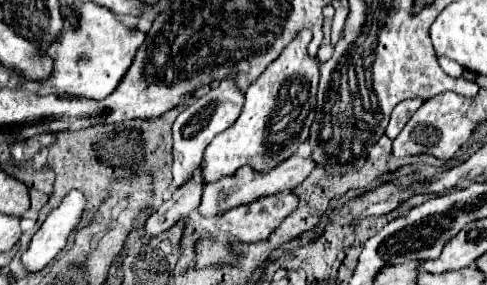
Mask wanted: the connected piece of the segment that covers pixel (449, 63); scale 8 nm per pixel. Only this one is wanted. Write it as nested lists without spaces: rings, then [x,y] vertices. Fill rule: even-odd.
[[[437,54],[437,56],[438,62],[444,72],[452,77],[462,77],[463,68],[457,62],[454,62],[453,60],[450,60],[450,58],[440,54]]]

